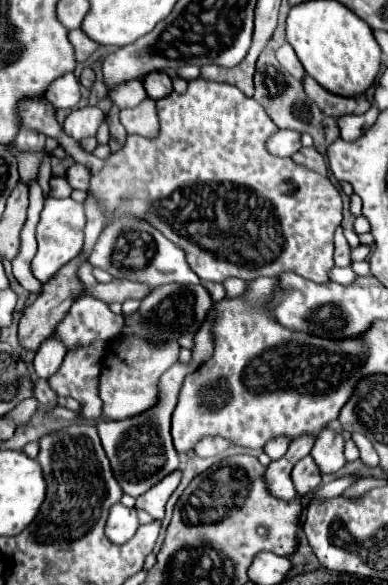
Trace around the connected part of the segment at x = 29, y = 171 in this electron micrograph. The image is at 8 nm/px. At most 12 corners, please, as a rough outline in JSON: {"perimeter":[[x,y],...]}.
{"perimeter":[[45,151],[19,153],[19,175],[29,187],[39,179]]}

